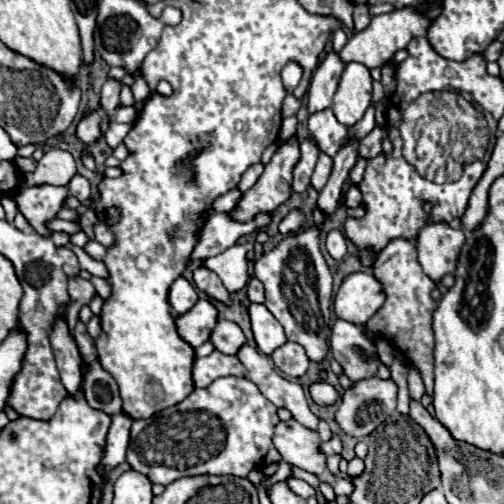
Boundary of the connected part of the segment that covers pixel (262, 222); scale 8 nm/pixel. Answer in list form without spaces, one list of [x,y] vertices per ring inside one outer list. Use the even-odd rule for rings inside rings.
[[[226,212],[212,214],[206,218],[200,232],[196,234],[198,242],[190,254],[190,260],[202,260],[202,258],[216,256],[216,254],[224,252],[226,248],[230,248],[232,244],[236,244],[236,240],[240,236],[256,232],[258,228],[266,226],[268,222],[270,222],[270,214],[256,216],[254,220],[250,220],[250,224],[234,224],[234,220],[230,220],[230,216],[226,216]]]

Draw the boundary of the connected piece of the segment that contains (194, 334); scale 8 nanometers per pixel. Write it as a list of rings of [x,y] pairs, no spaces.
[[[206,298],[198,300],[188,312],[176,318],[176,330],[184,342],[192,348],[198,348],[210,338],[210,328],[214,328],[218,318],[218,310]]]

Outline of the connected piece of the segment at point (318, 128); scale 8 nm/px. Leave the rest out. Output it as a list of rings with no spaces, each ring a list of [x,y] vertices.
[[[330,108],[310,114],[308,130],[310,136],[316,140],[318,148],[328,156],[334,156],[342,146],[342,140],[348,136],[348,128],[336,120]]]

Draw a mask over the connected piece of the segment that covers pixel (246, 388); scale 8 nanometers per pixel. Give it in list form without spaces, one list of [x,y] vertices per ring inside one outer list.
[[[226,376],[214,380],[206,388],[194,388],[190,396],[182,402],[154,414],[146,420],[134,420],[130,428],[130,446],[126,454],[126,462],[132,470],[144,474],[152,484],[168,486],[170,482],[184,476],[200,476],[200,474],[230,474],[246,478],[250,470],[260,468],[268,450],[272,448],[274,426],[280,422],[276,414],[276,406],[270,404],[258,386],[248,378]]]

